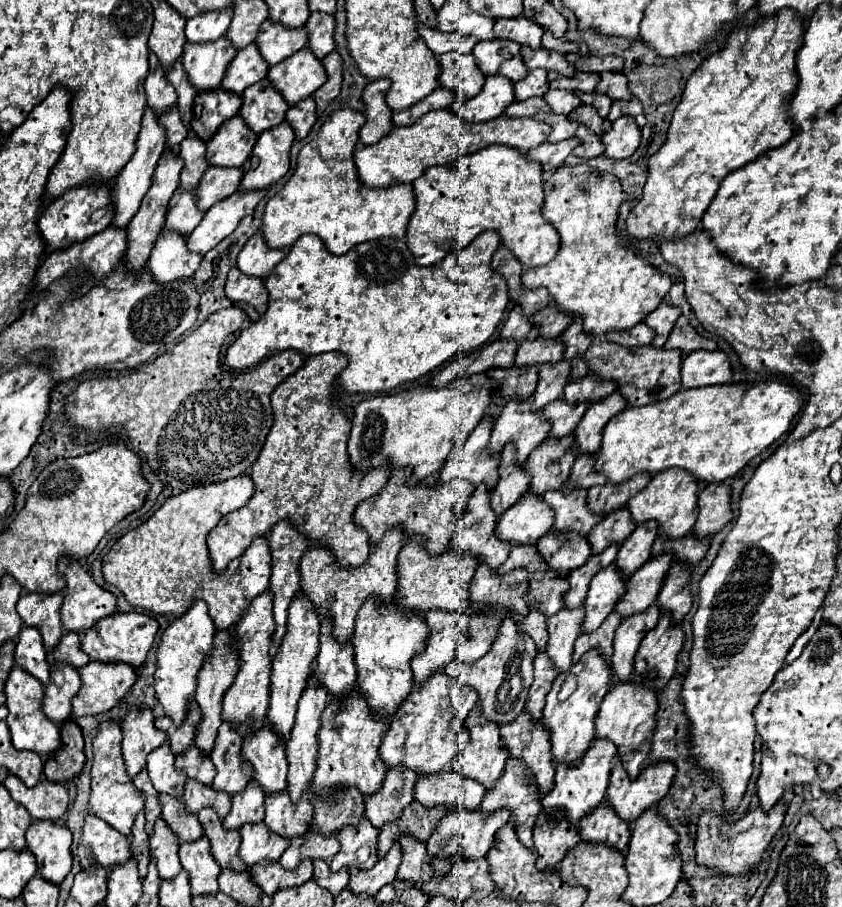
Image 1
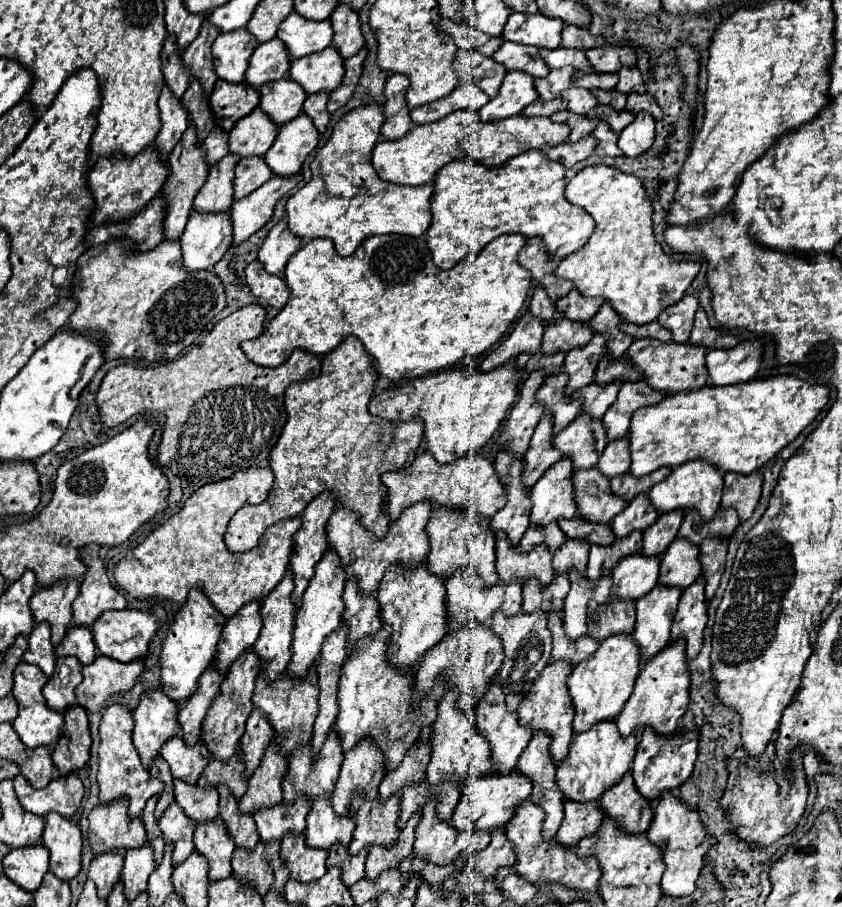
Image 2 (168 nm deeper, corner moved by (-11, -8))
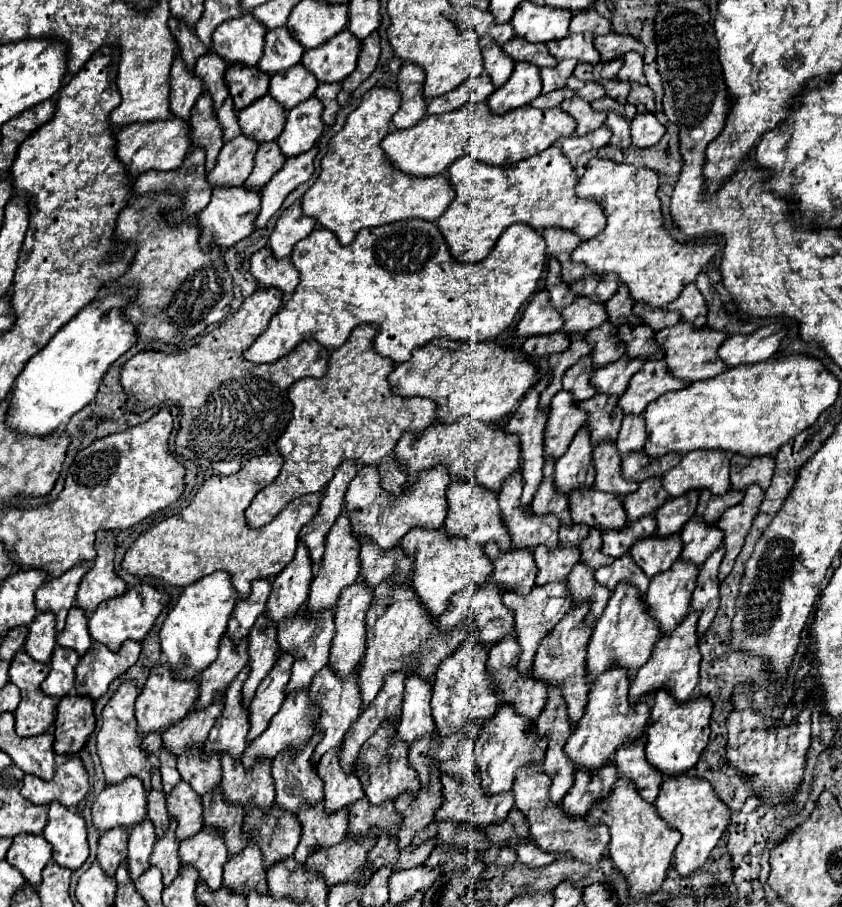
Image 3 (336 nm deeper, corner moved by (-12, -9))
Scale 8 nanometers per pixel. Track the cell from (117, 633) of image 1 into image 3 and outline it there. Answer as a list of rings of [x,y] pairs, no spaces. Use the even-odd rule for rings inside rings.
[[[140,584],[140,586],[128,588],[122,596],[106,600],[104,604],[100,604],[100,608],[96,608],[96,612],[88,620],[88,632],[92,640],[106,644],[112,650],[118,650],[120,644],[126,640],[140,642],[150,632],[150,628],[154,626],[162,608],[168,606],[168,602],[170,602],[170,596],[162,588],[156,588],[152,584]]]

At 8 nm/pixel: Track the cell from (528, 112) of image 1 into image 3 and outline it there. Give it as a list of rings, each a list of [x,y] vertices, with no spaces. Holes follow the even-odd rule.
[[[558,88],[558,90],[552,90],[550,94],[540,94],[538,98],[534,98],[530,102],[530,106],[534,108],[540,108],[540,110],[546,110],[546,108],[556,108],[564,98],[566,98],[568,90],[566,88]]]

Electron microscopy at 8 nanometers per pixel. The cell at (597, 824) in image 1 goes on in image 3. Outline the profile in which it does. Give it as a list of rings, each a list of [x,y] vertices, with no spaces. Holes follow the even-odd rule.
[[[640,736],[640,740],[636,740],[636,744],[628,744],[628,748],[620,748],[620,752],[616,752],[614,762],[618,766],[620,776],[628,776],[630,780],[636,782],[638,792],[644,796],[644,800],[654,802],[658,792],[660,792],[660,772],[656,772],[656,768],[652,768],[652,764],[648,764],[648,760],[644,760],[644,736]]]

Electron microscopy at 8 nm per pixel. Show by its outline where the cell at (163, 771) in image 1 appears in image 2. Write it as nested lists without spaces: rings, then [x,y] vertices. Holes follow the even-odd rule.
[[[173,737],[161,747],[161,757],[167,761],[171,775],[183,779],[185,783],[197,783],[199,775],[207,767],[207,751],[201,741],[193,747],[187,747],[181,737]]]

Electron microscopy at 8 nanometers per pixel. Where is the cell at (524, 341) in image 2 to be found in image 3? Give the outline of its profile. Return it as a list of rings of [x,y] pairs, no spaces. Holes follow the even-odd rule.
[[[548,290],[538,292],[532,302],[526,306],[522,320],[518,322],[518,336],[534,336],[534,334],[552,334],[560,330],[560,310],[550,304]]]

